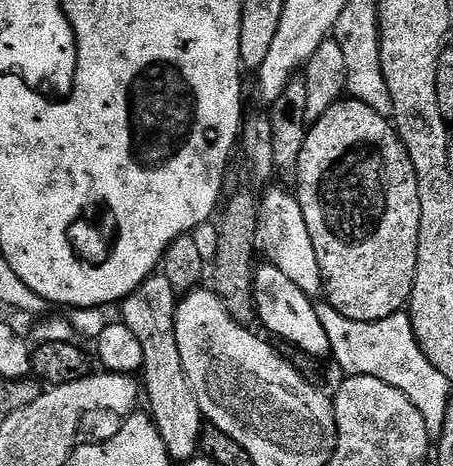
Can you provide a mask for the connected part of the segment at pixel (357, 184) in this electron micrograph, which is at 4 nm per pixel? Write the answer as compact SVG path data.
M342 97L319 121L315 121L305 132L303 153L299 153L299 165L295 172L297 187L295 194L303 209L303 218L307 220L307 233L311 233L311 245L315 245L315 257L319 257L321 282L324 298L343 317L351 321L375 322L383 321L397 312L406 310L409 298L413 295L413 286L417 276L417 254L419 253L419 221L421 220L421 202L419 201L419 181L415 173L415 165L411 165L411 157L397 135L397 129L386 116L375 113L371 105L363 105L363 101L352 97Z

